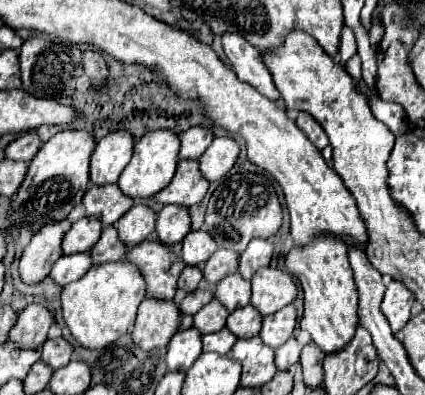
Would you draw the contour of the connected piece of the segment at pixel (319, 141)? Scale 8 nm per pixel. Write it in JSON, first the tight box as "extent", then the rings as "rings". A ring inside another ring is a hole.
{"extent":[296,112,328,150],"rings":[[[300,112],[298,120],[296,120],[296,126],[308,136],[308,140],[310,140],[318,150],[322,150],[322,148],[328,146],[328,136],[324,134],[322,126],[320,126],[308,112]]]}

